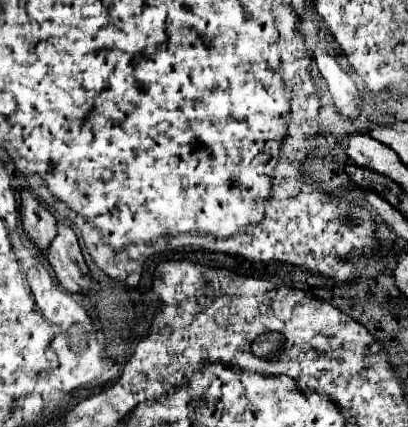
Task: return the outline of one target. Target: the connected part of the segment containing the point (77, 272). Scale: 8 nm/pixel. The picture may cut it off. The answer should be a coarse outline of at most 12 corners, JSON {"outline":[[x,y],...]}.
{"outline":[[67,224],[47,260],[65,290],[85,292],[89,270]]}

